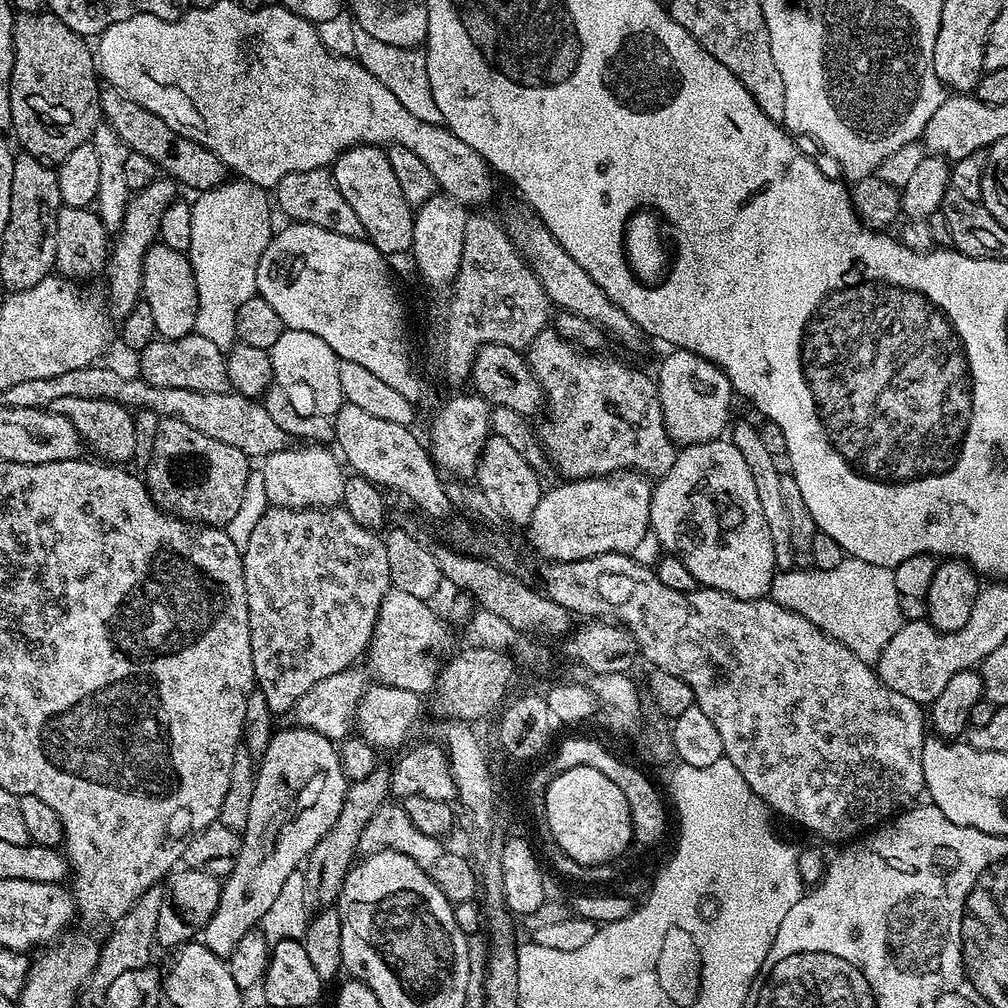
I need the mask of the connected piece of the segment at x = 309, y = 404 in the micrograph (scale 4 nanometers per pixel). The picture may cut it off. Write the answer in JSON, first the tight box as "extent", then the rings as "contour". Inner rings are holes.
{"extent":[269,329,346,417],"contour":[[[285,329],[269,352],[273,381],[285,391],[300,416],[335,417],[337,410],[346,402],[339,381],[340,359],[322,338],[309,331]]]}

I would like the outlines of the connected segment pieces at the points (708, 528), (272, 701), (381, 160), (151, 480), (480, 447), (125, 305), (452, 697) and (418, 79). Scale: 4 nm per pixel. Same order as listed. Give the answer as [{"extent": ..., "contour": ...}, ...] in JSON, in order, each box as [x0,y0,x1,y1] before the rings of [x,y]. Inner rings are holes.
[{"extent":[649,439,777,600],"contour":[[[731,439],[689,444],[677,451],[674,466],[655,481],[649,522],[650,532],[657,536],[661,549],[667,555],[677,556],[693,574],[697,585],[725,592],[739,600],[759,600],[769,595],[772,577],[777,571],[774,546],[754,490],[754,478],[750,478],[750,466],[746,466]]]},{"extent":[242,506,392,714],"contour":[[[270,506],[258,518],[258,526],[254,526],[254,534],[250,534],[250,542],[242,549],[244,558],[244,581],[246,582],[246,606],[250,618],[250,654],[254,662],[256,675],[255,687],[266,698],[266,706],[270,706],[273,714],[291,713],[298,698],[322,682],[322,678],[330,678],[330,674],[338,674],[342,670],[353,667],[356,659],[363,657],[368,651],[368,644],[376,629],[378,610],[382,606],[382,598],[386,598],[392,587],[390,578],[390,562],[386,558],[384,537],[379,531],[359,525],[343,506],[313,506],[310,508],[277,508]]]},{"extent":[330,144,414,258],"contour":[[[371,144],[348,148],[336,159],[335,164],[331,165],[330,171],[338,190],[342,190],[342,198],[350,202],[354,214],[358,214],[358,219],[362,221],[364,235],[368,241],[388,258],[393,258],[392,256],[398,255],[399,252],[407,253],[414,238],[414,208],[406,202],[406,194],[402,194],[402,186],[398,186],[398,177],[390,166],[387,151],[383,147]]]},{"extent":[142,416,250,526],"contour":[[[165,416],[158,426],[157,436],[154,438],[154,452],[149,468],[142,473],[142,479],[148,485],[152,501],[164,511],[196,526],[227,526],[230,518],[238,514],[238,506],[242,506],[250,471],[248,464],[250,457],[242,454],[238,446],[226,446],[226,442],[218,442],[198,430],[193,430],[176,416]]]},{"extent":[426,394,492,478],"contour":[[[475,394],[452,396],[441,406],[426,435],[432,460],[441,473],[449,472],[447,475],[452,478],[475,477],[484,455],[484,444],[492,431],[492,411],[488,401]]]},{"extent":[106,178,177,318],"contour":[[[157,178],[150,182],[142,191],[135,193],[129,199],[126,218],[122,222],[118,235],[110,248],[106,265],[108,276],[108,300],[117,312],[117,317],[123,318],[141,299],[143,286],[143,258],[149,247],[157,243],[160,234],[162,214],[173,200],[177,199],[177,181],[172,178]],[[117,239],[117,240],[116,240]]]},{"extent":[431,646,514,722],"contour":[[[475,646],[462,649],[457,656],[450,656],[443,663],[439,675],[436,676],[436,687],[431,697],[433,710],[444,716],[440,718],[448,722],[477,722],[476,720],[490,715],[492,711],[495,713],[505,703],[504,695],[507,694],[508,683],[512,680],[512,666],[514,667],[513,657],[506,651]]]},{"extent":[352,23,443,124],"contour":[[[355,23],[352,28],[354,37],[355,59],[365,66],[395,97],[398,102],[424,122],[431,124],[443,123],[442,112],[438,109],[437,102],[430,89],[429,75],[426,69],[426,58],[423,49],[390,46],[389,43],[381,42],[362,29],[360,24]]]}]

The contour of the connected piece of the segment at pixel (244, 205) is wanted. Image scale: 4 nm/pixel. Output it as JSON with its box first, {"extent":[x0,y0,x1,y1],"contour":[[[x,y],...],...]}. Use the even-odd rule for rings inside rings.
{"extent":[186,178,272,349],"contour":[[[234,178],[210,191],[199,193],[194,200],[190,220],[190,246],[186,253],[193,266],[197,283],[198,310],[195,333],[222,349],[228,349],[236,340],[238,309],[254,296],[257,286],[258,262],[272,240],[272,202],[269,193],[249,180]]]}

